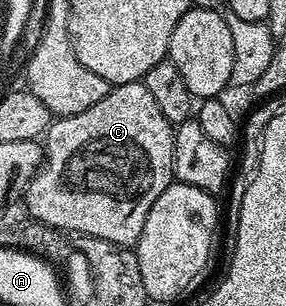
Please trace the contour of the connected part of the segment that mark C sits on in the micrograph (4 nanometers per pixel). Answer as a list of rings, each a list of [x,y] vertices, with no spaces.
[[[143,80],[111,86],[108,94],[102,99],[98,99],[98,103],[94,103],[94,107],[86,107],[86,111],[78,111],[78,115],[56,117],[48,126],[47,134],[42,141],[43,161],[40,169],[29,180],[22,192],[22,199],[28,204],[27,216],[31,220],[48,225],[55,231],[65,229],[68,233],[85,233],[88,239],[108,240],[112,245],[135,246],[136,241],[142,235],[142,223],[146,223],[146,215],[150,215],[150,207],[154,207],[154,199],[158,199],[158,195],[162,195],[162,191],[166,191],[166,187],[173,184],[172,156],[174,155],[175,138],[176,134],[172,122],[166,119],[166,115],[162,115],[157,101],[150,96],[150,91],[146,91]]]

